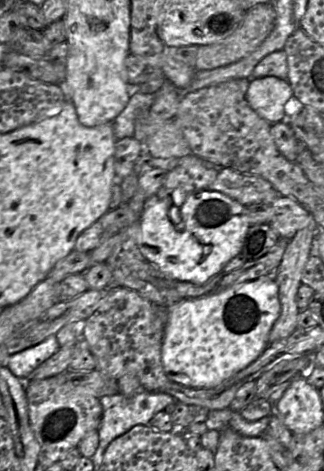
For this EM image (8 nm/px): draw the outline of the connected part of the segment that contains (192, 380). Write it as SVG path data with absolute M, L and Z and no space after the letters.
M257 279L211 292L198 298L180 300L167 308L161 360L167 377L184 387L214 388L255 361L269 345L270 331L280 316L278 286L272 279Z

